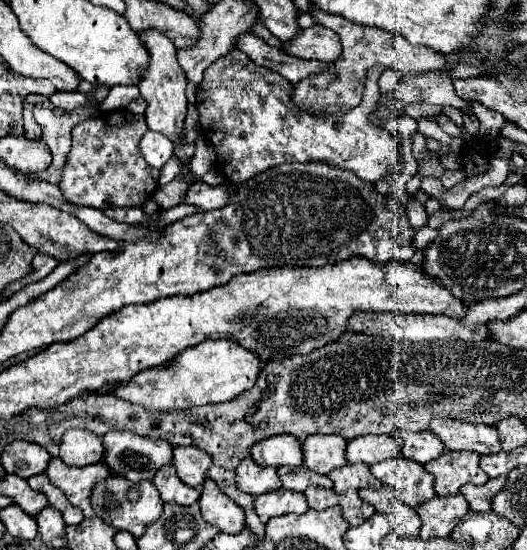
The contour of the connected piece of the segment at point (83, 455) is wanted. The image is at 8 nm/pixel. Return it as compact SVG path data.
M67 430L59 444L59 458L67 466L89 466L103 458L101 438L87 430Z

